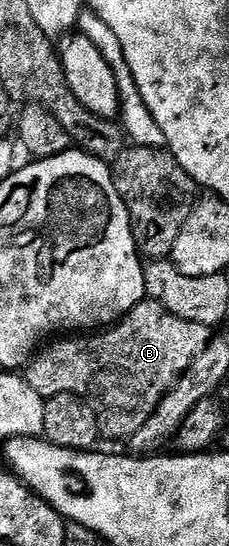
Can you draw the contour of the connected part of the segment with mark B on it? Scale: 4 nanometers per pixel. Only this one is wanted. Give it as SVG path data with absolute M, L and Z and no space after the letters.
M144 300L114 326L102 332L63 337L55 340L60 342L52 341L36 353L33 361L26 367L25 380L44 400L54 400L62 394L78 394L81 398L94 400L105 411L106 433L111 433L115 438L129 440L137 431L145 428L145 424L157 412L164 398L175 389L180 378L191 369L191 365L211 343L213 334L205 324L193 324L169 312L169 308L159 302Z

